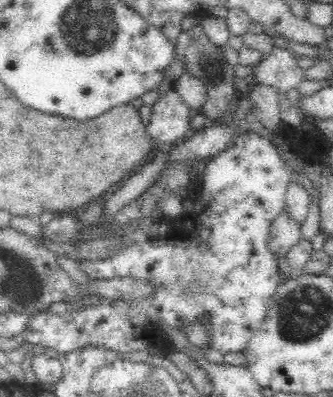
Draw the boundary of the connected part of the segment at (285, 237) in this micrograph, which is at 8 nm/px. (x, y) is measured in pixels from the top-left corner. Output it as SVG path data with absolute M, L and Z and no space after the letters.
M286 210L282 211L270 226L267 247L274 253L275 259L285 258L292 246L300 242L300 226Z

